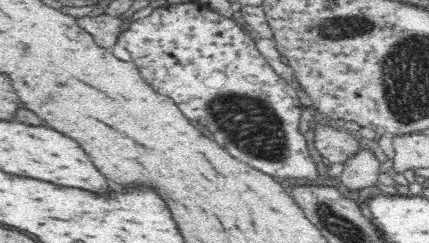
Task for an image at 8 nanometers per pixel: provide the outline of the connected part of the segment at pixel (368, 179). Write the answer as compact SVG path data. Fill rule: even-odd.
M368 145L359 147L349 159L345 160L341 183L349 189L361 190L370 187L379 177L379 160Z

